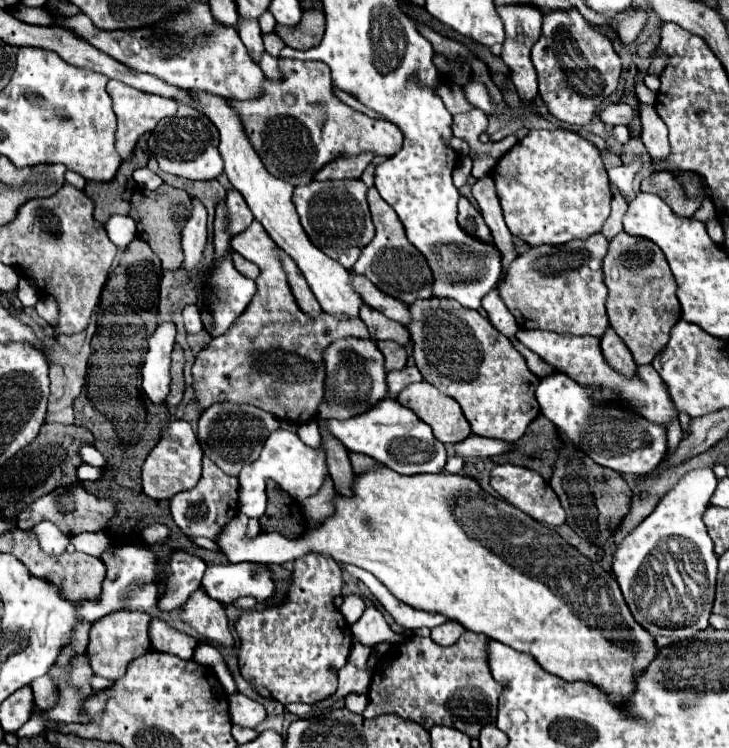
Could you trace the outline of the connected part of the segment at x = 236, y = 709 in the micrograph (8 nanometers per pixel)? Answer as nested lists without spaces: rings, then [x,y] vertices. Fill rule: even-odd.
[[[241,693],[229,697],[229,717],[233,725],[241,727],[257,727],[265,717],[265,707]]]

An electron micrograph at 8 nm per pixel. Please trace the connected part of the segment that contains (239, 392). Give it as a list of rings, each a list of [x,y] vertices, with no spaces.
[[[253,221],[245,231],[237,233],[231,239],[231,247],[247,261],[253,261],[261,275],[255,279],[257,291],[243,315],[235,319],[225,335],[211,339],[195,359],[193,389],[197,405],[203,411],[205,407],[221,401],[249,403],[273,413],[279,421],[295,425],[309,423],[317,419],[317,407],[325,393],[325,347],[343,337],[371,339],[371,335],[359,317],[345,319],[345,323],[341,323],[339,319],[333,319],[333,315],[325,315],[321,311],[321,305],[299,267],[283,251],[277,251],[277,245],[263,231],[259,221]]]

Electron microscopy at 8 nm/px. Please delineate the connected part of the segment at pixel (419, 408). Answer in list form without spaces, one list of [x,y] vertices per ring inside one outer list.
[[[427,381],[413,383],[405,387],[397,401],[403,407],[409,407],[421,421],[425,421],[437,441],[441,443],[459,443],[469,437],[469,425],[463,417],[459,403]]]

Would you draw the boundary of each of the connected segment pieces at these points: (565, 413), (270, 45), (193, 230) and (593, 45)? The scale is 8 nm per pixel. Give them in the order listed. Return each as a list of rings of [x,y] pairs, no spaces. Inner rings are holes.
[[[556,372],[540,380],[535,396],[540,413],[543,413],[549,421],[553,421],[555,427],[559,427],[569,437],[569,441],[581,447],[595,463],[609,467],[621,475],[635,477],[649,475],[651,471],[655,471],[665,457],[667,447],[665,429],[653,423],[649,425],[649,421],[641,419],[639,415],[623,413],[623,409],[615,405],[593,405],[591,393],[593,391],[589,387],[581,387],[579,383],[573,383],[573,379]],[[615,415],[619,417],[617,421],[619,429],[615,429]]]
[[[269,33],[263,37],[263,43],[265,43],[265,51],[273,57],[279,57],[279,51],[285,47],[285,43],[275,35],[275,33]]]
[[[193,199],[193,215],[189,219],[189,223],[183,229],[183,269],[185,271],[193,271],[197,267],[197,263],[203,257],[203,249],[207,243],[207,211],[205,207]]]
[[[573,9],[551,11],[543,17],[543,31],[531,49],[531,61],[539,77],[539,95],[549,113],[573,125],[587,125],[603,99],[615,93],[621,77],[621,59],[613,51],[611,39]]]

